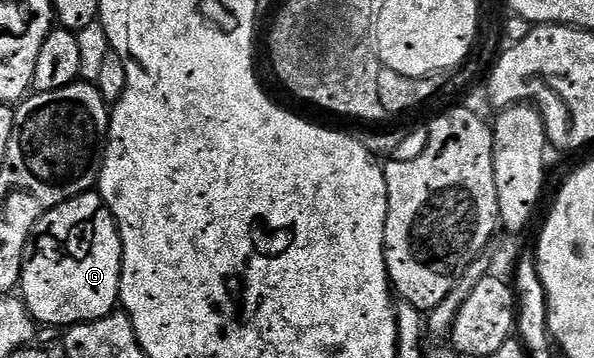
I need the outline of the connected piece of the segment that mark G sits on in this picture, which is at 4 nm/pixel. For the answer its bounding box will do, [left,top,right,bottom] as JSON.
[20,193,121,328]

